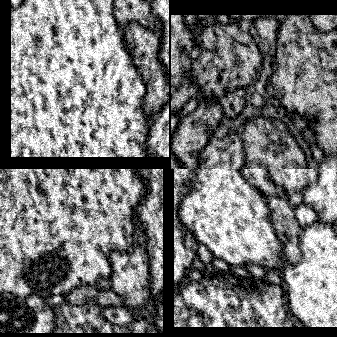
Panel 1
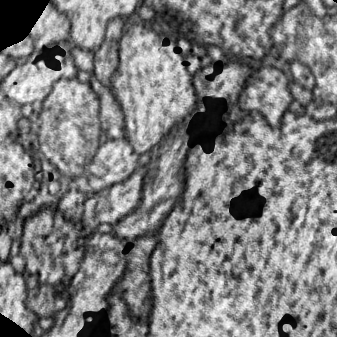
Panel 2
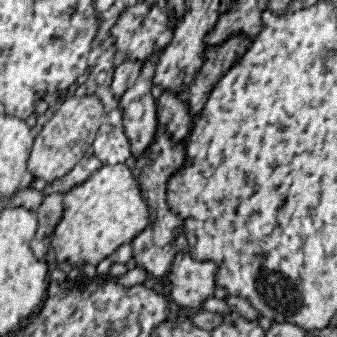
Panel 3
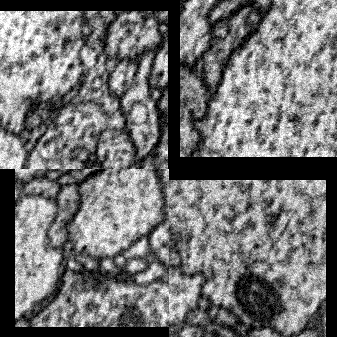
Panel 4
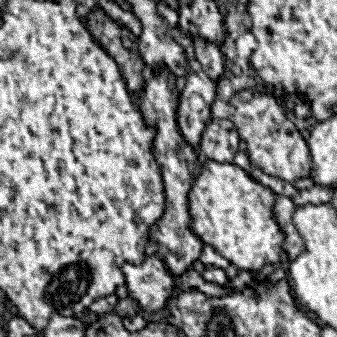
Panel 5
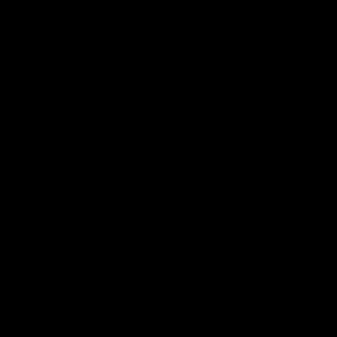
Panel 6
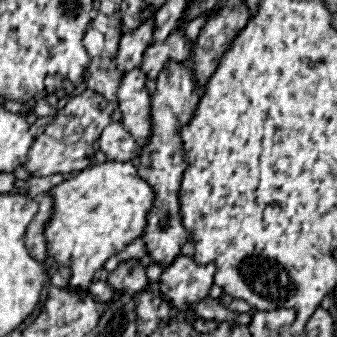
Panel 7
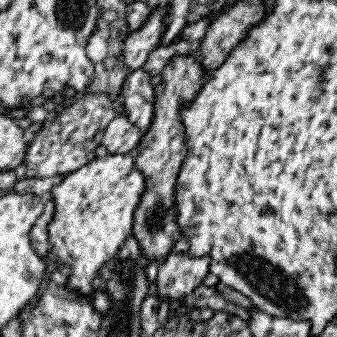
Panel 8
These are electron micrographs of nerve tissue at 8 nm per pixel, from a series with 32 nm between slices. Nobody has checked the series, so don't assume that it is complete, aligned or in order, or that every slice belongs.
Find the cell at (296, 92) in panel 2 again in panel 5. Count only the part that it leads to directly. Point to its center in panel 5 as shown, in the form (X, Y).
(127, 307)

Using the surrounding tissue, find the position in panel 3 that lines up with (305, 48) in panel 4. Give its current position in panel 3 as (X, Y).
(295, 63)

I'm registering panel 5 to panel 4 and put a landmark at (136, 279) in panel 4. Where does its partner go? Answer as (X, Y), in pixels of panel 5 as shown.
(215, 289)

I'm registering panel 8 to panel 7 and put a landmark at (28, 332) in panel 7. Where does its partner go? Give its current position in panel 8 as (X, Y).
(26, 324)

